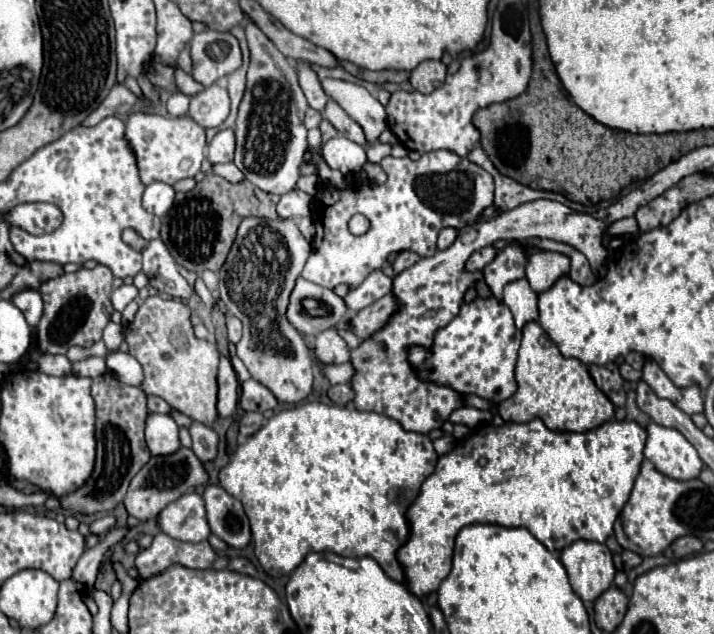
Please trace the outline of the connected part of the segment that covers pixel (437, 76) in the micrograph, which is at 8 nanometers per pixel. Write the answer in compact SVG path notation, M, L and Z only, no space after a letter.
M423 61L411 71L411 85L419 93L433 93L445 83L447 67L441 61Z

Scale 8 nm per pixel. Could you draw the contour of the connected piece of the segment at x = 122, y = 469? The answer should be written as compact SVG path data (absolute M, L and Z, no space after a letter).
M103 373L101 377L93 379L91 395L93 395L95 407L97 407L95 469L93 469L93 475L89 477L89 481L81 489L77 489L75 493L69 493L67 497L61 499L61 505L75 513L97 513L97 511L109 511L109 509L117 507L125 499L129 481L139 473L139 469L151 457L151 453L147 453L147 449L145 449L145 437L143 437L145 421L149 417L149 413L145 409L143 389L123 385L111 373Z

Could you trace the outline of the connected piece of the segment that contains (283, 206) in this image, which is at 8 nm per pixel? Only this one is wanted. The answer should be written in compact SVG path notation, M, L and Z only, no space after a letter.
M293 189L281 197L281 201L277 203L277 213L281 217L289 217L289 219L311 217L311 205L313 205L313 195Z

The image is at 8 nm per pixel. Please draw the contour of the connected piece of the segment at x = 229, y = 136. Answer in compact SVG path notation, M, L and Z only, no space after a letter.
M223 129L209 143L209 157L207 159L211 161L211 165L231 163L233 161L233 149L235 149L235 133L233 133L233 129Z

